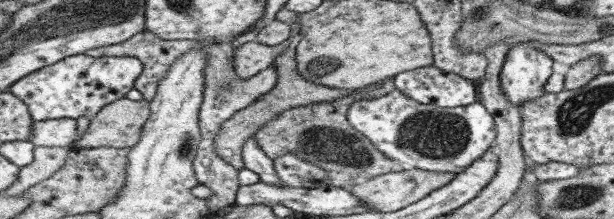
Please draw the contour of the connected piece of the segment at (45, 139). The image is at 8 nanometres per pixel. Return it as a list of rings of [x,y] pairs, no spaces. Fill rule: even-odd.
[[[76,119],[34,121],[29,138],[35,146],[64,147],[77,141]]]

